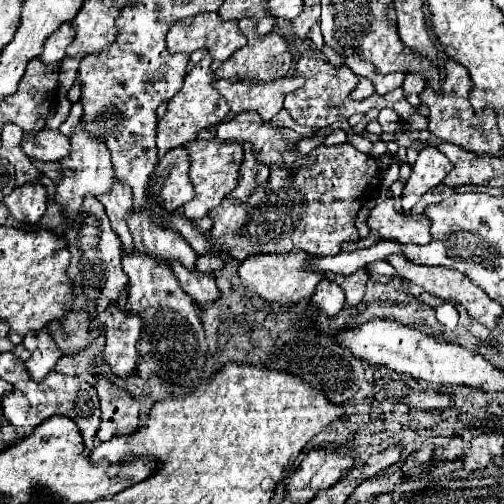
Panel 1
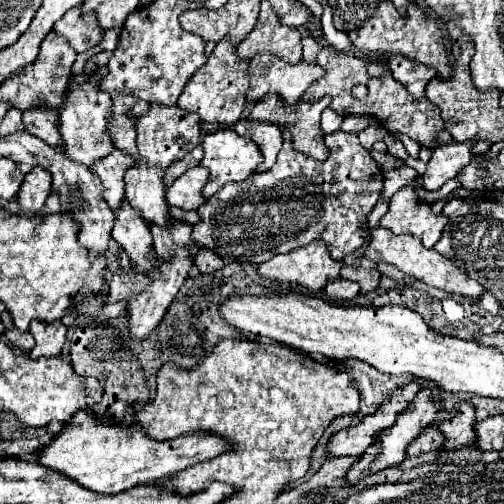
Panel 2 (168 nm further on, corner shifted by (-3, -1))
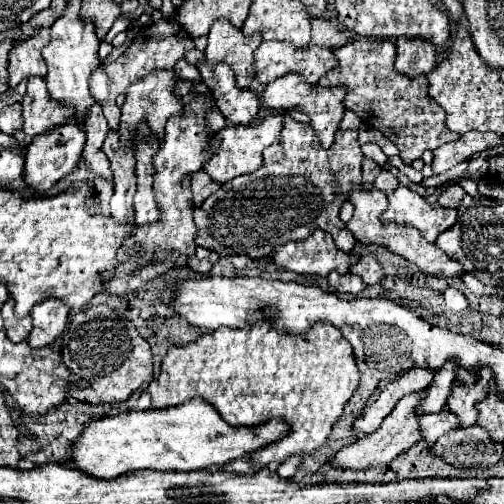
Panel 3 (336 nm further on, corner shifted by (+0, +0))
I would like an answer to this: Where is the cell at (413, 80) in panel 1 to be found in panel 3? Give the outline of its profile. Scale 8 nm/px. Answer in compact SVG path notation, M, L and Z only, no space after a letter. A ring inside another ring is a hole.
M397 38L397 58L395 58L395 70L399 74L405 74L407 78L427 76L435 68L435 46L423 40L407 40Z

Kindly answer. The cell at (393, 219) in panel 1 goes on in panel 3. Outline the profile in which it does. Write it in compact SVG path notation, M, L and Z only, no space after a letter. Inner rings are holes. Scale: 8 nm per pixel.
M399 186L389 194L389 208L381 216L383 222L411 224L427 242L435 242L441 232L451 228L457 220L457 212L451 208L435 208L427 204L417 192L407 186Z

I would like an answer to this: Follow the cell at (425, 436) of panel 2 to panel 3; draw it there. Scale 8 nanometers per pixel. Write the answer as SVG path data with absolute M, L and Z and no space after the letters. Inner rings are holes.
M447 408L439 414L425 414L425 416L419 418L421 440L427 446L433 446L437 442L437 438L441 438L443 434L447 434L455 428L459 428L459 420Z

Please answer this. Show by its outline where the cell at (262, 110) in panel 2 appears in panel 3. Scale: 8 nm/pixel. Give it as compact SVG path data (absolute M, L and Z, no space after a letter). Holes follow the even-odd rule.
M285 74L283 78L277 78L275 82L267 84L263 90L263 106L267 110L277 110L277 112L289 112L289 110L301 110L303 114L309 116L309 124L311 128L315 128L315 134L319 136L319 142L323 144L323 148L331 148L333 144L333 134L343 118L345 106L343 106L343 98L345 98L347 88L345 86L333 86L333 88L319 88L319 86L311 86L307 84L299 74Z

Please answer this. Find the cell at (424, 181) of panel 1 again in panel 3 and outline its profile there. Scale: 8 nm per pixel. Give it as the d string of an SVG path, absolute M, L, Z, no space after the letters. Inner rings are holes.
M467 132L459 140L447 142L437 150L433 150L433 162L431 162L433 174L437 176L445 170L451 170L459 162L469 160L475 152L483 152L499 144L501 144L501 136L493 132Z

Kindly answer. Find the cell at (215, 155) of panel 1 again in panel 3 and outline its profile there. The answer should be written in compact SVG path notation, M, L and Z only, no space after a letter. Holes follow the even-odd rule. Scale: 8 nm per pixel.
M267 114L259 124L249 126L249 128L247 126L225 126L221 132L213 136L209 144L209 160L203 164L203 170L211 178L215 178L215 182L219 184L233 180L239 174L255 172L263 162L263 150L279 138L281 116L283 114Z

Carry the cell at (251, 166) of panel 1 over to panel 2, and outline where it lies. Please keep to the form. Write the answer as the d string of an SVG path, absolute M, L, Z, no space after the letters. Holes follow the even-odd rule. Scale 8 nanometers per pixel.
M240 119L234 125L234 131L238 135L244 135L244 137L254 139L260 145L262 155L264 155L264 163L256 169L258 173L270 169L276 163L276 155L282 149L282 133L280 133L278 125L272 125L268 121L248 121L248 119Z

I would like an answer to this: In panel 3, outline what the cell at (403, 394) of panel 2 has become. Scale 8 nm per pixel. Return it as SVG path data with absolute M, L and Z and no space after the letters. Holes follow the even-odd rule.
M411 368L391 380L381 380L379 386L375 388L375 392L371 394L363 414L359 418L355 418L355 422L351 426L351 434L355 438L361 438L365 434L375 432L379 428L379 424L385 420L385 416L391 414L395 404L411 392L425 390L431 384L433 374L435 372L429 368Z

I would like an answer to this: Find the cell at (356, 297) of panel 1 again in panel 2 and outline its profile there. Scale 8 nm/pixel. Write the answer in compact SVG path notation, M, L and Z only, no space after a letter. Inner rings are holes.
M344 265L340 275L344 279L348 279L348 281L360 283L360 287L362 287L360 293L370 293L380 283L380 273L376 269L364 269L364 267L352 267L352 265L348 267L348 265Z

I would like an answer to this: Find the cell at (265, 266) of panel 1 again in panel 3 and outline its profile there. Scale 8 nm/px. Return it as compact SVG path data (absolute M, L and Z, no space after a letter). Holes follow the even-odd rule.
M315 230L307 240L283 244L271 254L271 262L277 268L291 270L303 276L327 276L329 272L347 274L351 266L351 254L335 250L331 234Z

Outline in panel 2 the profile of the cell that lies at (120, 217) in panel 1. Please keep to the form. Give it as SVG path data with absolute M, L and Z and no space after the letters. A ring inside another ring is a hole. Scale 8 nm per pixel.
M112 149L110 155L106 155L102 161L96 161L94 165L90 165L90 171L96 173L102 183L104 183L104 199L110 205L112 211L118 209L118 205L122 203L124 197L124 173L126 169L134 163L134 159L120 149Z

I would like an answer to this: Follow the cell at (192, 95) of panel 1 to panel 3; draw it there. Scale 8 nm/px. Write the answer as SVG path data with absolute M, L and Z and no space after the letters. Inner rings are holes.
M215 20L209 32L209 44L205 50L205 62L215 66L225 62L235 72L235 86L245 90L253 82L253 52L261 44L261 36L243 36L241 28L235 28L227 20Z

